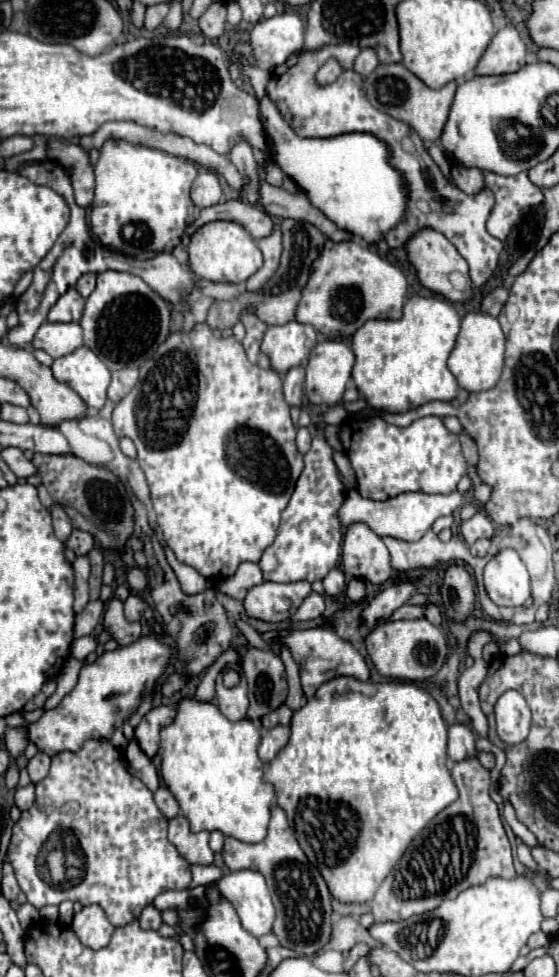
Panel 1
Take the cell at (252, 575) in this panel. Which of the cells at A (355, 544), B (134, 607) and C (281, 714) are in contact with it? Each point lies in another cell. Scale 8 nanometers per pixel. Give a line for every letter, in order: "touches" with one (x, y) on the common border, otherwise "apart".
A: apart
B: apart
C: apart

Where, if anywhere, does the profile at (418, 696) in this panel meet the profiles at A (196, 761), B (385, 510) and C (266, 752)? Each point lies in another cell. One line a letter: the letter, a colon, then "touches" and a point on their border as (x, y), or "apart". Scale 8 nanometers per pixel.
A: touches (269, 783)
B: apart
C: touches (283, 746)

